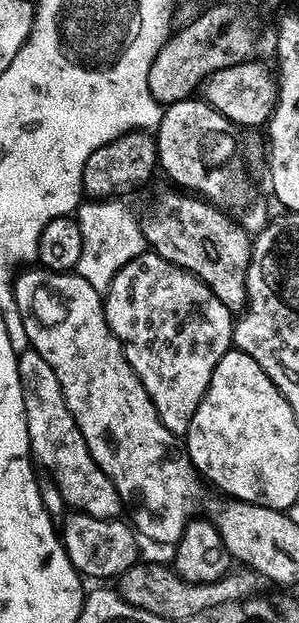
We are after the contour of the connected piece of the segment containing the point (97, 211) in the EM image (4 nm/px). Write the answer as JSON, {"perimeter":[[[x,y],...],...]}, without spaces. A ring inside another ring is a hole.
{"perimeter":[[[89,199],[77,206],[75,218],[79,225],[79,231],[82,232],[82,250],[75,272],[78,277],[87,279],[87,283],[91,283],[91,287],[95,287],[95,291],[102,295],[109,292],[118,271],[127,267],[127,263],[131,263],[131,259],[135,259],[147,249],[138,214],[132,213],[124,205],[125,203],[121,199]]]}

